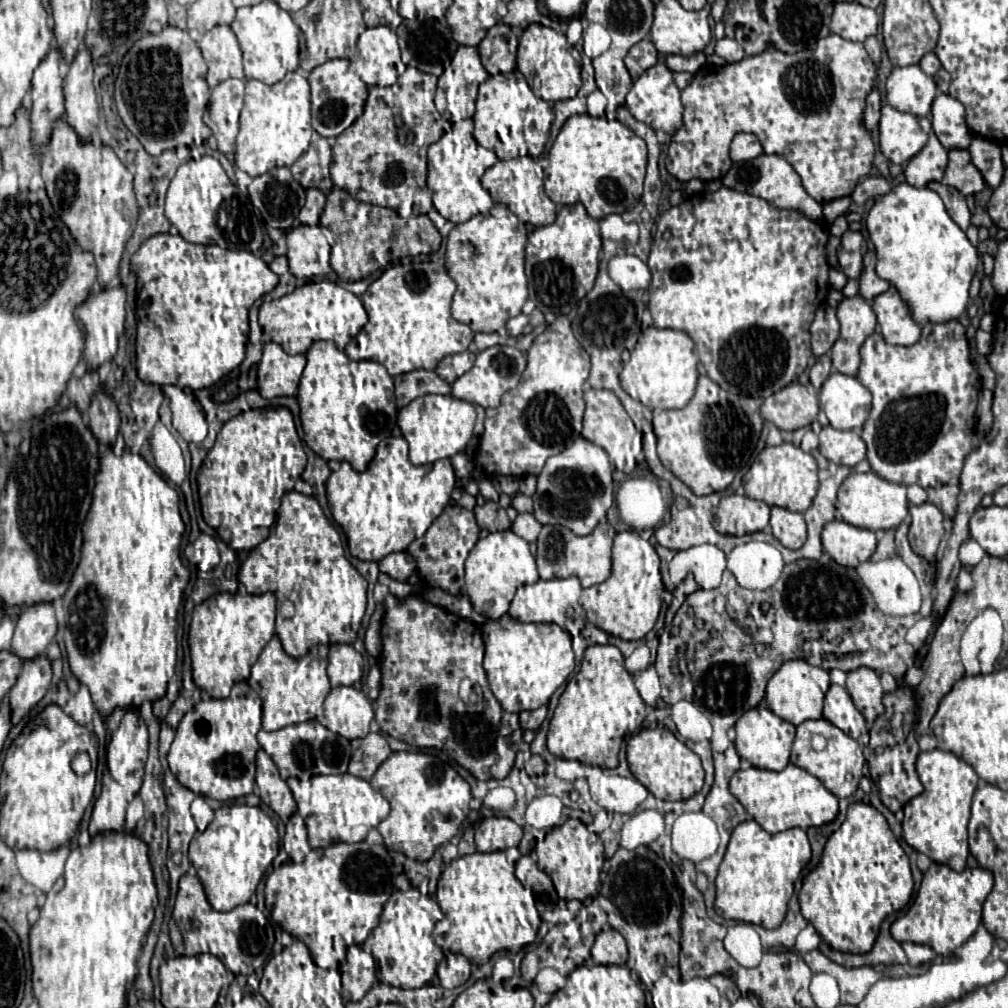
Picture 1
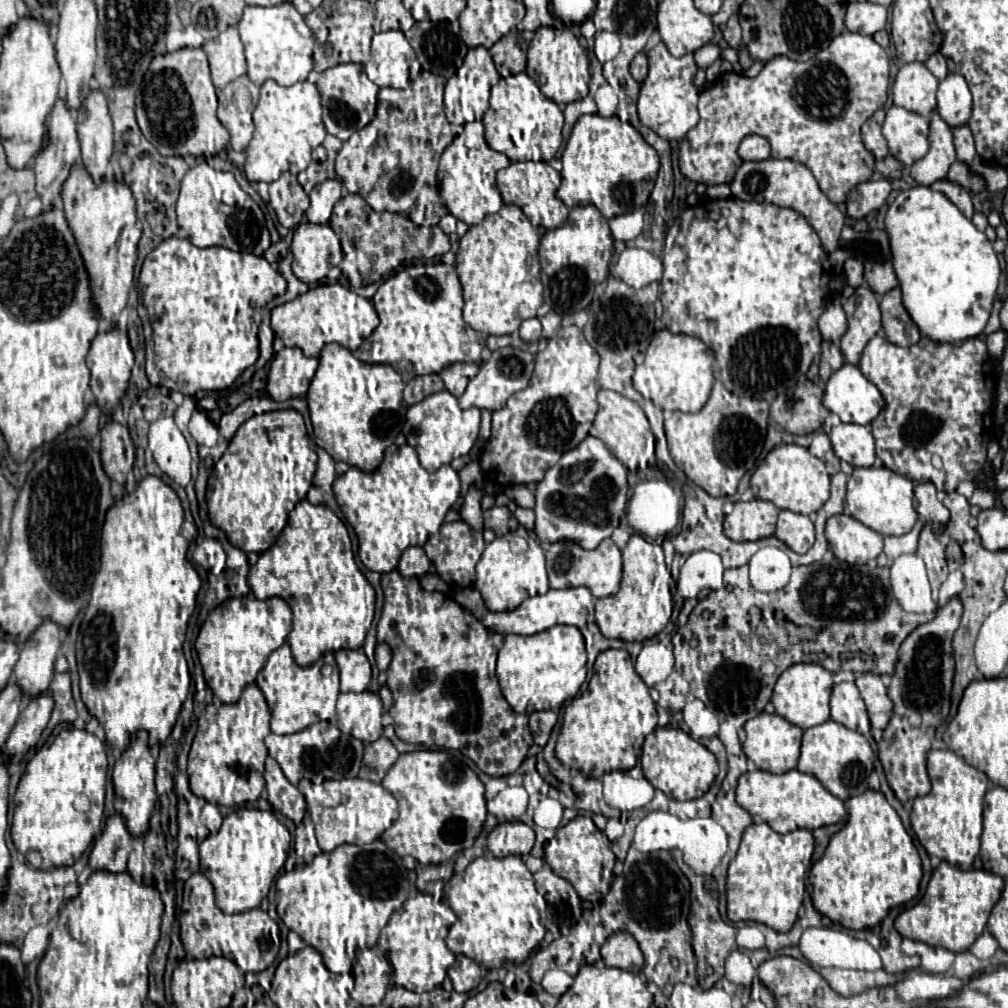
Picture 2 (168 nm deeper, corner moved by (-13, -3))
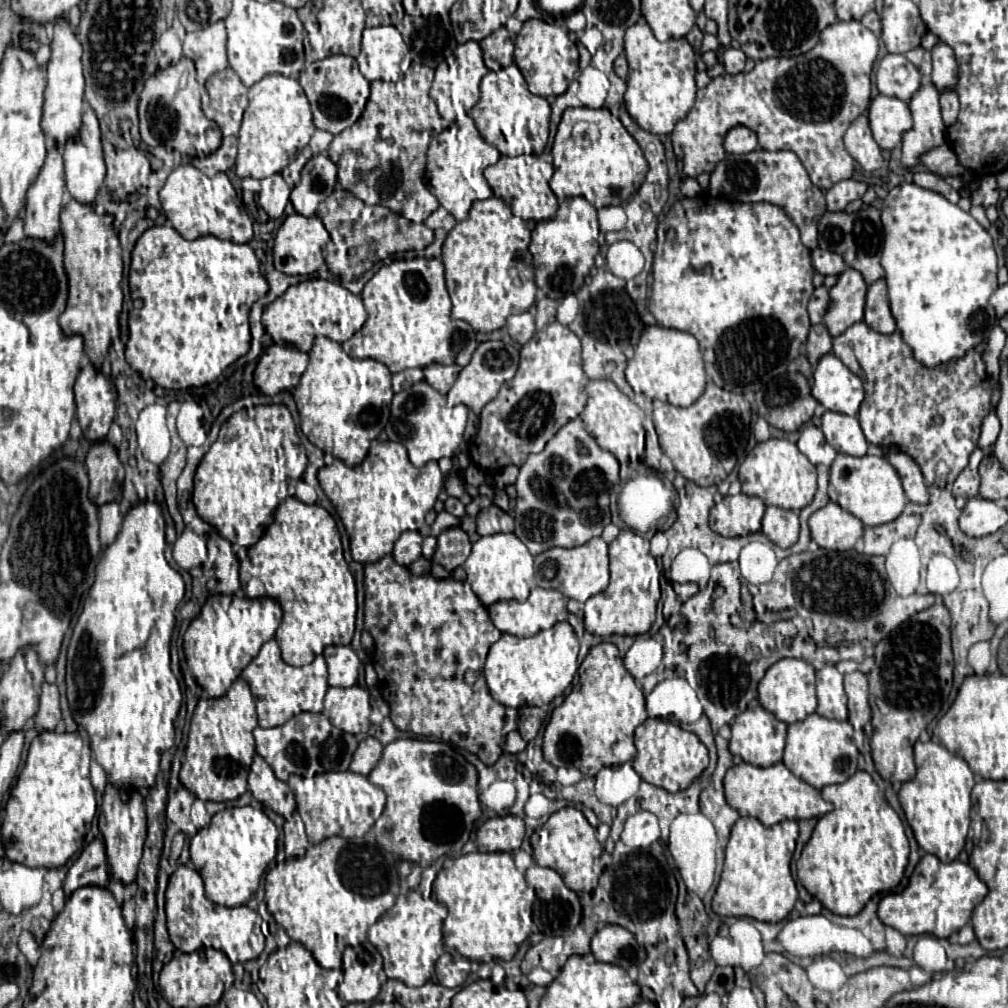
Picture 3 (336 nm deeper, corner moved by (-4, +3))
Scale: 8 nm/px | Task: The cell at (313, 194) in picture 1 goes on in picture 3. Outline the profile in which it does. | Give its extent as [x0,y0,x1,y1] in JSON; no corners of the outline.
[290,155,336,217]

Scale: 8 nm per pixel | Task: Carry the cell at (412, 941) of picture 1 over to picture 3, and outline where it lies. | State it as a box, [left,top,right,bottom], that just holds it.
[368,891,446,987]

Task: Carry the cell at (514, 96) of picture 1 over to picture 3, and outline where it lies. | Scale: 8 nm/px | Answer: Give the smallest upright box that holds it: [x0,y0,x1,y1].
[470,65,550,156]

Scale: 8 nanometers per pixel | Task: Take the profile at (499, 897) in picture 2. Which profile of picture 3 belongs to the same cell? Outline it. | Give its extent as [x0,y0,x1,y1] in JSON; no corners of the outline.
[434,852,537,961]

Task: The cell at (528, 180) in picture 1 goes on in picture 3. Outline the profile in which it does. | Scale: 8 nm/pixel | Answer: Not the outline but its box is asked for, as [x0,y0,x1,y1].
[484,154,558,221]

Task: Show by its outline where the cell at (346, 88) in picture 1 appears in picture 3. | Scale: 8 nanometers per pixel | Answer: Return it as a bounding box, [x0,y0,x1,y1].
[300,55,370,135]

